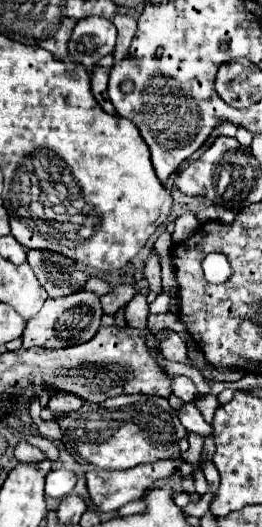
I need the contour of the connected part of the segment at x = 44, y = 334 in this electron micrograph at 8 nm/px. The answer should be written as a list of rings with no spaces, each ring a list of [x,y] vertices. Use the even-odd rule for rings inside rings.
[[[82,290],[78,294],[62,296],[56,300],[46,300],[42,310],[32,316],[26,324],[26,330],[22,334],[22,346],[24,348],[68,348],[76,344],[84,344],[94,338],[94,334],[100,328],[100,318],[102,318],[102,306],[100,298],[94,292]]]

